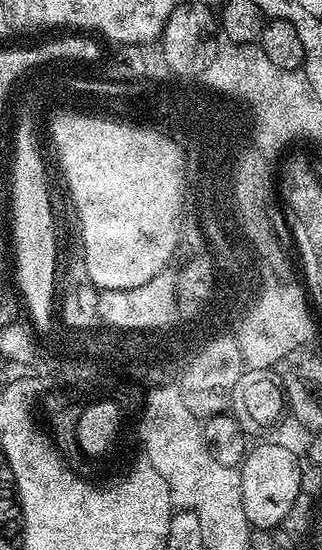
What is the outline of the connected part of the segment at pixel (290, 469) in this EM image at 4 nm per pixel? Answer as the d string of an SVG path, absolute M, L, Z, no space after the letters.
M260 445L245 456L240 471L240 494L249 526L260 531L272 531L280 527L286 515L298 499L302 466L301 460L293 460L288 445Z

